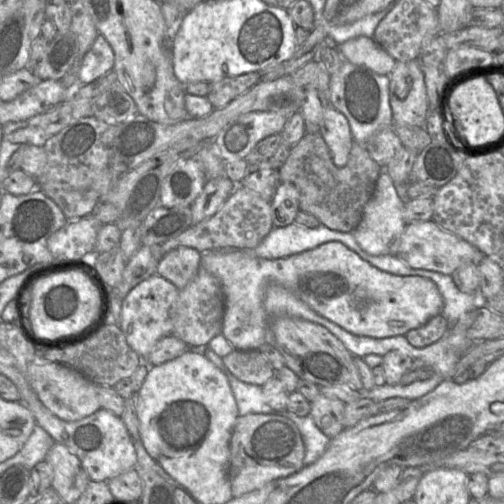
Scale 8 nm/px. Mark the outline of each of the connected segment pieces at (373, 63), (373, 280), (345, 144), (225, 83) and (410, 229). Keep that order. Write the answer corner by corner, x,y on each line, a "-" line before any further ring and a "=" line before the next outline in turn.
359,36
337,45
342,58
380,75
389,75
396,60
374,38
=
328,242
273,260
258,258
244,250
212,250
201,254
201,268
216,277
223,289
222,334
238,350
255,350
270,341
270,319
264,308
264,296
271,283
285,287
319,315
346,331
373,338
405,335
441,314
444,305
431,280
384,272
340,242
=
330,105
323,114
319,133
330,150
333,163
339,168
345,166
354,143
347,118
=
250,72
240,76
226,77
210,83
207,94
214,109
223,108
260,81
259,72
=
429,220
407,223
401,236
397,256
413,269
423,269
452,275
452,273
463,263
479,263
485,255
469,242
443,230
434,221

